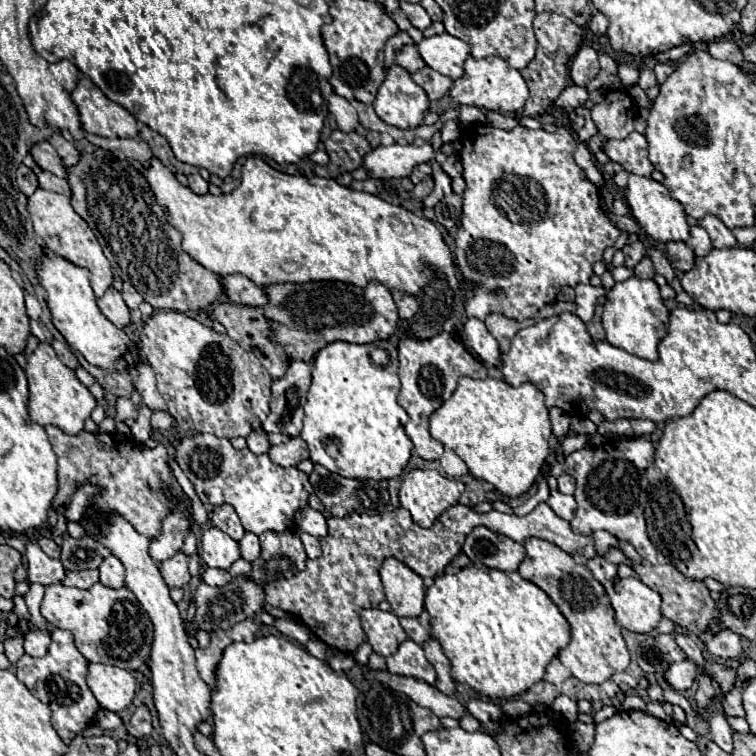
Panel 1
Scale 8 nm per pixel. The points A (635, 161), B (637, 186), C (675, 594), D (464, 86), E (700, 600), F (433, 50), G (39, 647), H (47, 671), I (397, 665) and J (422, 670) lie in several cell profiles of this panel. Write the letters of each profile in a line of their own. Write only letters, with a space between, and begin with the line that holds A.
A
B
C E
D
F
G
H
I J

